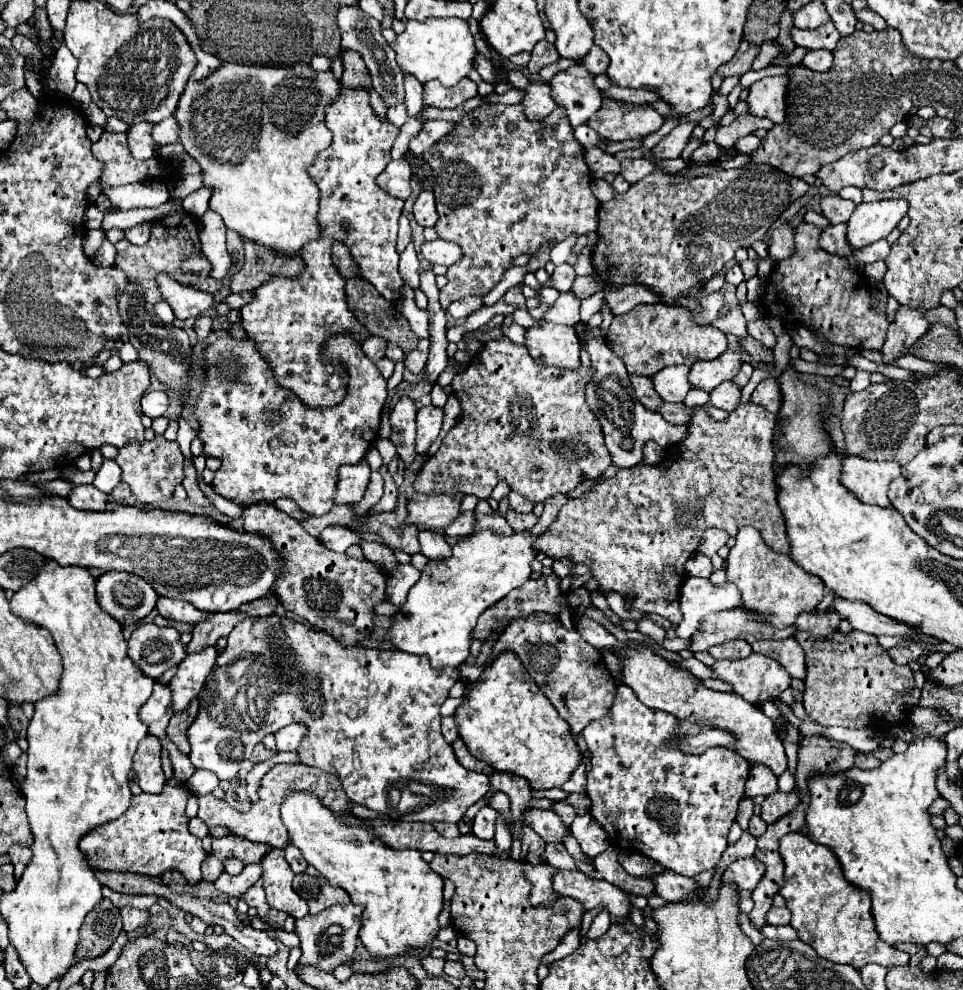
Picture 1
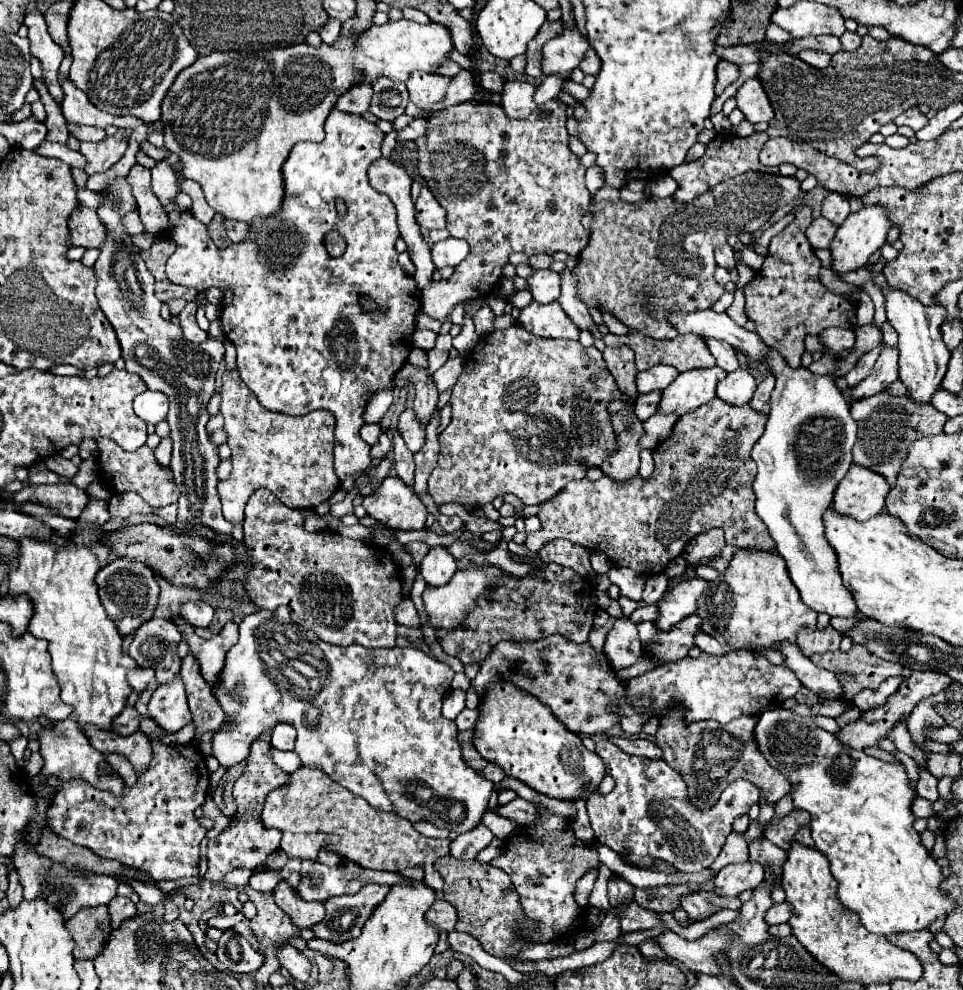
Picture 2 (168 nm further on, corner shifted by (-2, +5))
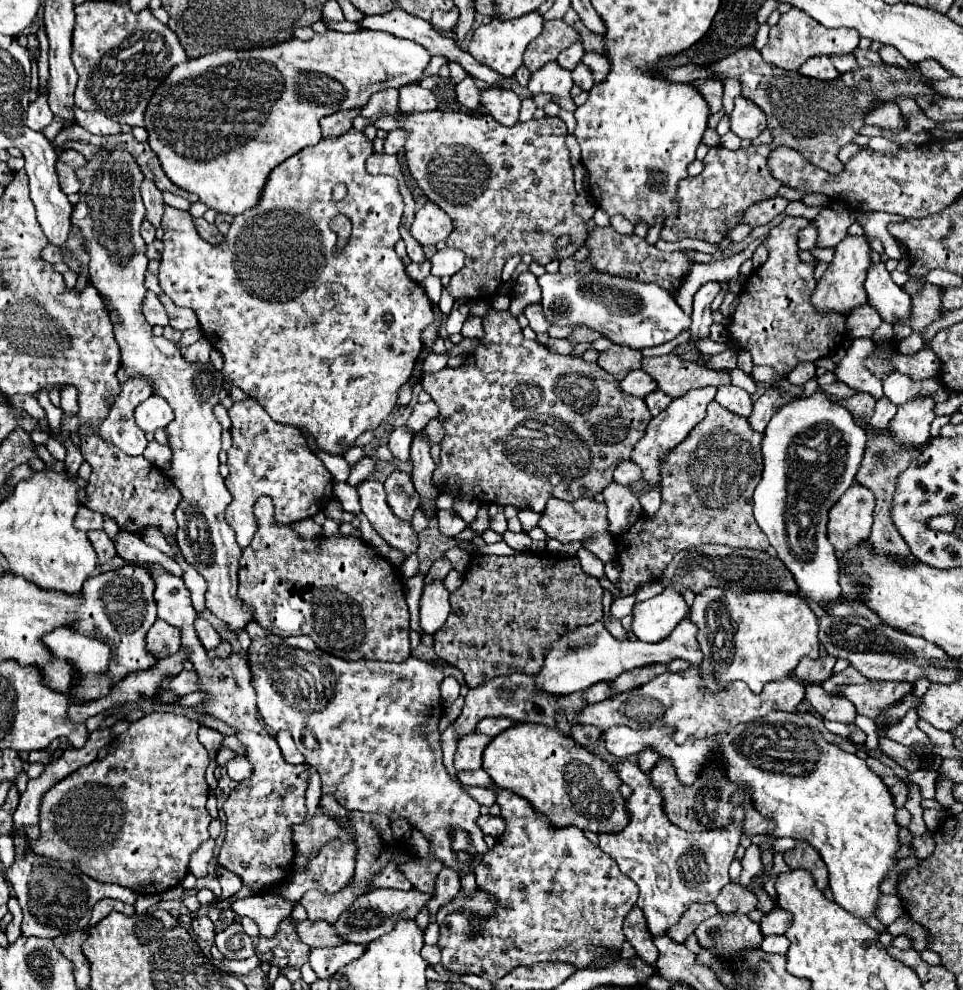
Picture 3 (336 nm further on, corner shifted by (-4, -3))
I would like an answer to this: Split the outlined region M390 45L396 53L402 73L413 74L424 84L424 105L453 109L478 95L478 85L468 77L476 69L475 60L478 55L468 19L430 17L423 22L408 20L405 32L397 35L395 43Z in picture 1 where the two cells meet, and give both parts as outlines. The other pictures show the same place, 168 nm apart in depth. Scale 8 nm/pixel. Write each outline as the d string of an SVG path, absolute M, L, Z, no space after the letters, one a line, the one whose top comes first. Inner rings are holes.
M430 17L423 22L408 20L405 32L397 35L394 44L390 44L402 73L413 74L421 84L435 79L444 86L454 86L462 78L475 70L478 55L475 39L468 19L461 17Z
M469 77L462 78L454 86L444 86L438 80L433 79L424 85L423 103L438 109L453 109L477 95L478 85Z

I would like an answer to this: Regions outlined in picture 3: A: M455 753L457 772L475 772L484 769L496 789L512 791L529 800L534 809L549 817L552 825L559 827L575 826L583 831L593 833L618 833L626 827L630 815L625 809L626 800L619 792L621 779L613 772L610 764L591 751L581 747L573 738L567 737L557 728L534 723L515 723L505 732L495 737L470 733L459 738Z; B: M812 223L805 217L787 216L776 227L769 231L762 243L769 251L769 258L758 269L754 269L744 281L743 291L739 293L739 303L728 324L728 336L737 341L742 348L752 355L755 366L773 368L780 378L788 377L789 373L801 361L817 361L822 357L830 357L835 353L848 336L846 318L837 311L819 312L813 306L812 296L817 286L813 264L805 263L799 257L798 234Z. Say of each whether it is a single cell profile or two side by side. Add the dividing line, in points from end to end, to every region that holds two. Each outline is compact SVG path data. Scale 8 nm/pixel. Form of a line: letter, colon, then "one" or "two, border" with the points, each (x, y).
A: two, border (492, 737), (482, 752), (482, 767)
B: one

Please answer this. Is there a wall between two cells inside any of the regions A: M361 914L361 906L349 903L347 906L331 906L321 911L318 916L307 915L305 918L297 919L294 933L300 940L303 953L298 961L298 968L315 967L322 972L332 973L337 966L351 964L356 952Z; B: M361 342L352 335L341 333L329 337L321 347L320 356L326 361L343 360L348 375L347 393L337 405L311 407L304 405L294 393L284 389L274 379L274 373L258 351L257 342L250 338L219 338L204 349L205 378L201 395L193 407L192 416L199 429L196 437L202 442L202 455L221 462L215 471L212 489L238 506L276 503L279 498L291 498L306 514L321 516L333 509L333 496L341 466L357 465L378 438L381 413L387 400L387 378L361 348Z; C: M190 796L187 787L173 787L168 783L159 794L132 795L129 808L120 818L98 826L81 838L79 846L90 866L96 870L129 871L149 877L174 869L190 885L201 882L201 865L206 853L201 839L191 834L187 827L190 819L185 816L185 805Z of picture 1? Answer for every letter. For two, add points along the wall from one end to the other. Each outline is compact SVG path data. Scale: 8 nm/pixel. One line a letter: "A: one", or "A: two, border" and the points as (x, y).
A: one
B: one
C: one

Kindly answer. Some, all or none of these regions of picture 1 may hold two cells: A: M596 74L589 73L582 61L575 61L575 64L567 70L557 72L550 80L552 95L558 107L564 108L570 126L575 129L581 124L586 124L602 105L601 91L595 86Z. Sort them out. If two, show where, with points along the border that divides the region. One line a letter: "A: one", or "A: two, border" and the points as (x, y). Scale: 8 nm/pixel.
A: one

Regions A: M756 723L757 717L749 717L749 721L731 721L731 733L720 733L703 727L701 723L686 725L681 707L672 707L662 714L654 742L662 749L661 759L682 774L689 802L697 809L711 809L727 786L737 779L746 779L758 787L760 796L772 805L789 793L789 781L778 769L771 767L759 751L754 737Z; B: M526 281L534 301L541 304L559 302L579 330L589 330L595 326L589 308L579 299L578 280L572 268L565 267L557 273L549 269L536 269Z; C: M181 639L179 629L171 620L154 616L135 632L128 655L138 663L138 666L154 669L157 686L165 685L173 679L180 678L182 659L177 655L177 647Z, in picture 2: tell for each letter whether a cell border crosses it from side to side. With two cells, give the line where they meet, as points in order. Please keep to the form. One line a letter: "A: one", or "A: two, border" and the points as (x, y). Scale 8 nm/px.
A: one
B: two, border (559, 272), (560, 292), (556, 298), (557, 300)
C: one

